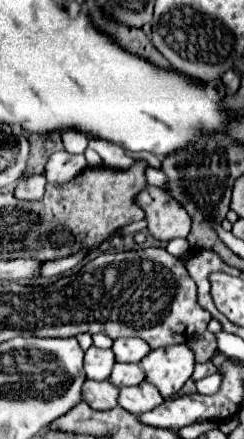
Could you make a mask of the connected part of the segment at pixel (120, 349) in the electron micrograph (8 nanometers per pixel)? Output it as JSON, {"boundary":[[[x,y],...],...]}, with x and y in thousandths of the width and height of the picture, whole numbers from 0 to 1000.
{"boundary":[[[484,770],[459,784],[459,802],[484,825],[574,825],[615,802],[615,788],[574,770]]]}

